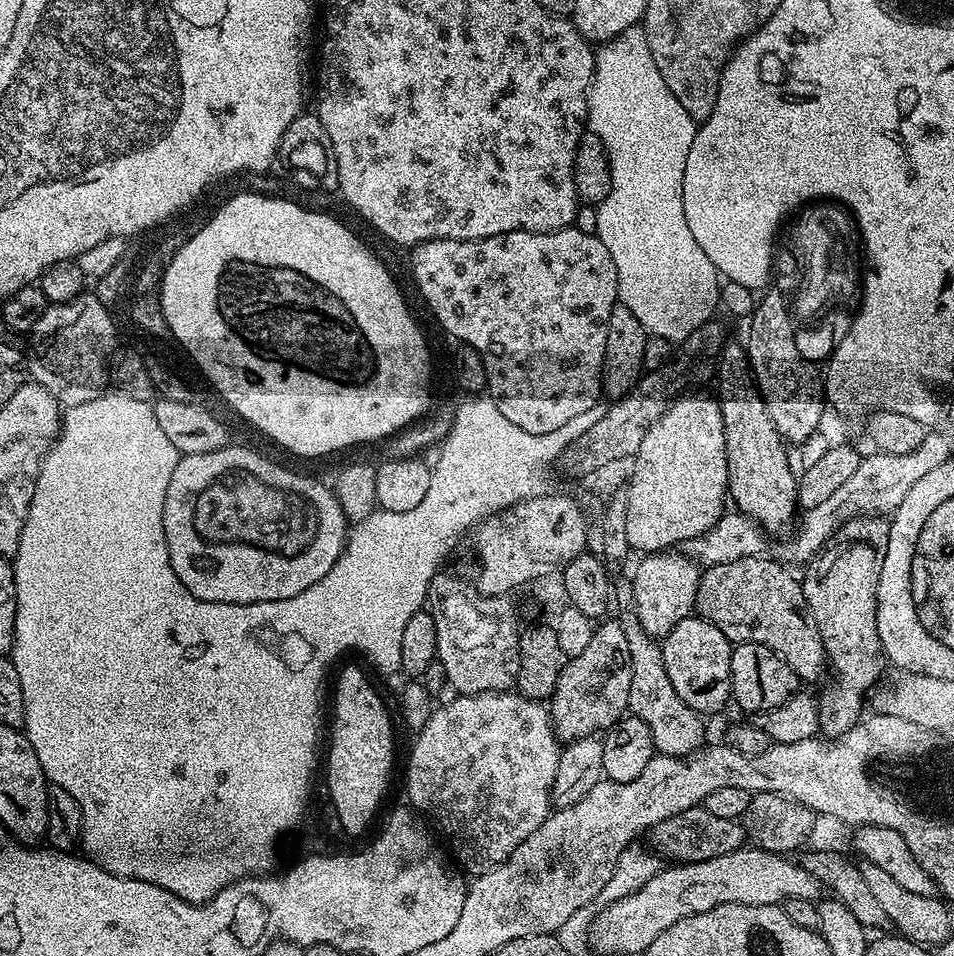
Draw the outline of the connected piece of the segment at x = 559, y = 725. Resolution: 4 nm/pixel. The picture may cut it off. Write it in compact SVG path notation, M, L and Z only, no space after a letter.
M610 619L597 623L586 650L565 663L556 692L550 697L552 727L561 742L603 734L628 712L630 642L626 642L619 619Z

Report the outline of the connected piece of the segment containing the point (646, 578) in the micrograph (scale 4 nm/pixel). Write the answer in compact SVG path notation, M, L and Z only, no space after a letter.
M648 554L636 568L636 573L631 573L632 581L632 611L636 613L638 622L642 622L642 630L646 634L663 638L670 634L678 622L687 616L693 615L696 605L696 590L700 585L701 569L693 564L687 556L677 554Z

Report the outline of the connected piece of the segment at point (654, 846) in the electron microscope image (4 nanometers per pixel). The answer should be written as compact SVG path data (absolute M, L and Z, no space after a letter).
M703 806L691 808L682 814L674 814L658 822L646 836L647 847L656 856L678 864L706 862L710 858L718 858L722 854L736 852L742 847L745 840L746 833L743 823L730 818L714 818L714 814L707 812Z

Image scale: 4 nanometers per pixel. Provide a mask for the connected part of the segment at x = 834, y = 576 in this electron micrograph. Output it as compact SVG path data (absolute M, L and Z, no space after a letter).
M880 514L856 516L853 520L848 520L819 553L818 559L815 561L816 568L810 569L805 576L802 576L808 615L816 623L816 629L822 638L822 646L828 656L831 671L837 672L836 681L818 696L820 732L828 738L842 736L855 724L860 723L862 719L860 711L864 708L864 695L867 694L868 688L875 684L876 679L883 674L884 668L886 669L884 647L878 638L876 591L878 590L878 578L882 574L882 562L886 558L888 526L889 521Z

